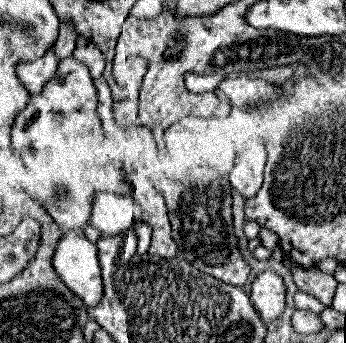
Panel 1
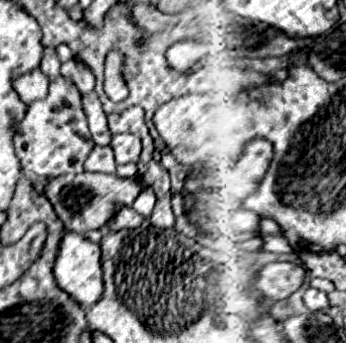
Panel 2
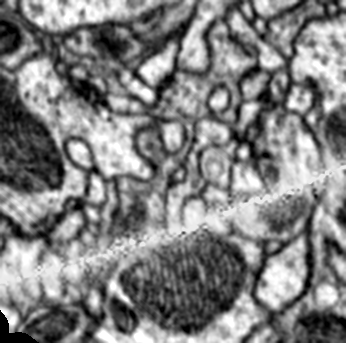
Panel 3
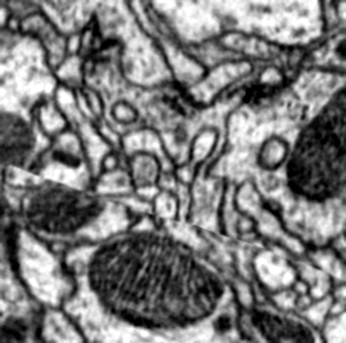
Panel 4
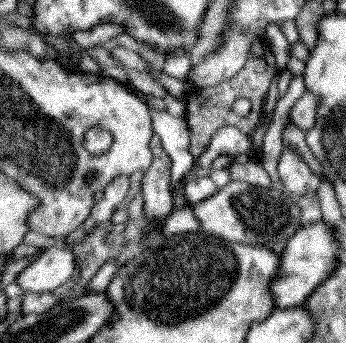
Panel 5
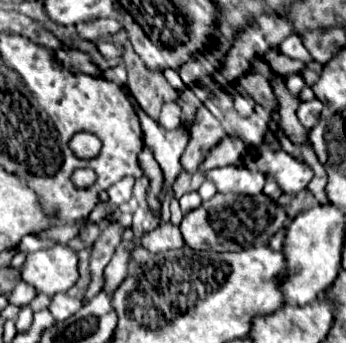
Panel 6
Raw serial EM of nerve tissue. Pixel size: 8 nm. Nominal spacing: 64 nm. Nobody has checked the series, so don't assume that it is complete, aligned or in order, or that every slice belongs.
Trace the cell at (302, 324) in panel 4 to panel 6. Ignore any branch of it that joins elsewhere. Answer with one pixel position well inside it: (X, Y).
(95, 326)

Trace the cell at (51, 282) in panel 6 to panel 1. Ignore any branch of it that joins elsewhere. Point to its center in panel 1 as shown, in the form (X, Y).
(268, 292)

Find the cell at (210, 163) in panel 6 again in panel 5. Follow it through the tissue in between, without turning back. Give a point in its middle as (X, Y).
(227, 142)

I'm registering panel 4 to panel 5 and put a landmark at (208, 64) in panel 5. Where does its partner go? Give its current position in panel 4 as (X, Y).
(155, 71)

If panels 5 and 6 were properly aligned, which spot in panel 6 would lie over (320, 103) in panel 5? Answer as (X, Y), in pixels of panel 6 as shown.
(327, 106)

